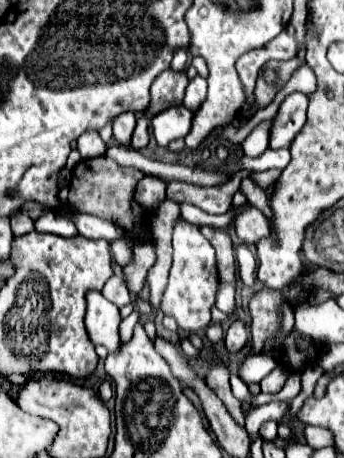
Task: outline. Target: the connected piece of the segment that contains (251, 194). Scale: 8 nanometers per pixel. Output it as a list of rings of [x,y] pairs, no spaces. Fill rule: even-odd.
[[[241,177],[241,191],[245,193],[247,201],[251,205],[255,205],[259,211],[265,213],[267,221],[269,221],[269,227],[273,227],[273,211],[271,211],[271,203],[269,203],[269,197],[265,191],[261,191],[249,177]]]

